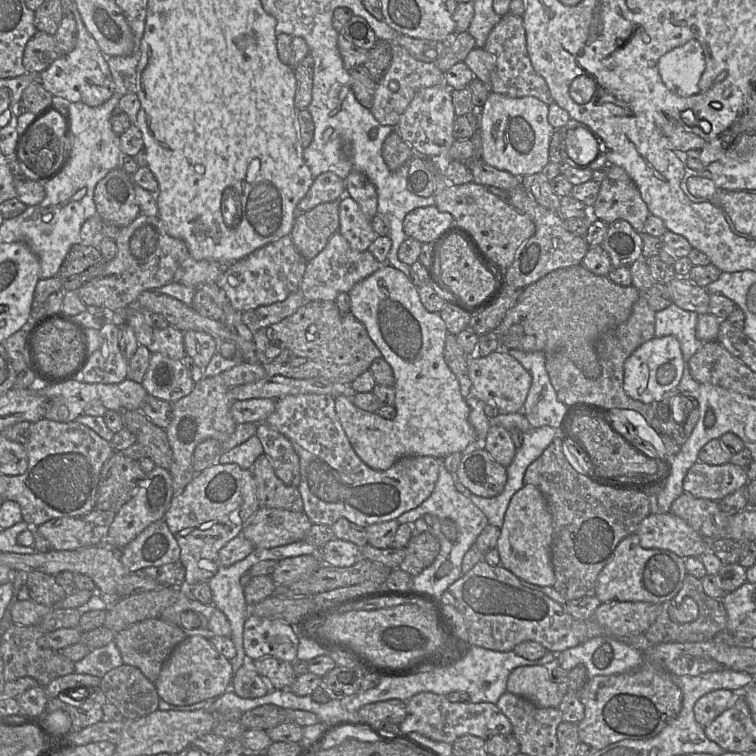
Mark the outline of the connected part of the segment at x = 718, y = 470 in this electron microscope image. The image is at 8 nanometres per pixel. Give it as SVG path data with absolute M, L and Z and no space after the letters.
M697 461L687 472L683 490L697 498L719 502L748 483L744 468L730 462L709 465Z

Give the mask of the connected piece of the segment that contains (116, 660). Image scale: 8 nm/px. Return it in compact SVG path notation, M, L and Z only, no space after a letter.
M114 641L91 650L83 659L75 662L75 673L89 674L102 678L110 670L123 664L119 649Z

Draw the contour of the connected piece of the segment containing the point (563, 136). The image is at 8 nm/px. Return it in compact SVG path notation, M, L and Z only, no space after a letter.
M571 118L557 132L563 165L595 170L608 164L604 141L584 123Z

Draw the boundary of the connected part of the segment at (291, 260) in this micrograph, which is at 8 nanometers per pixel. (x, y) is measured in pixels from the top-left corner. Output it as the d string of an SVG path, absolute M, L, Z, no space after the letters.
M290 235L262 246L230 263L217 280L234 310L244 312L285 300L299 289L307 260L297 251Z

